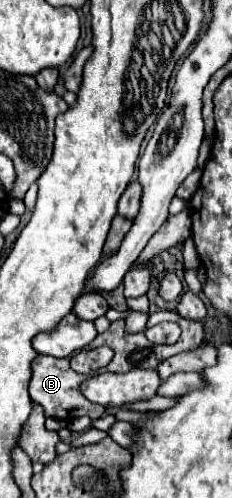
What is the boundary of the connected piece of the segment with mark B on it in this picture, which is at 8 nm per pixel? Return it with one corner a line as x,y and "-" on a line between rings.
37,355
31,361
31,383
29,383
29,395
35,403
39,403
45,411
45,417
53,417
53,419
63,419
63,421
73,421
77,417
91,417
91,419
99,419
105,409
93,403
87,403
87,399
83,399
79,395
79,385
87,379
87,375
75,373
69,367
69,359
51,359
47,355

